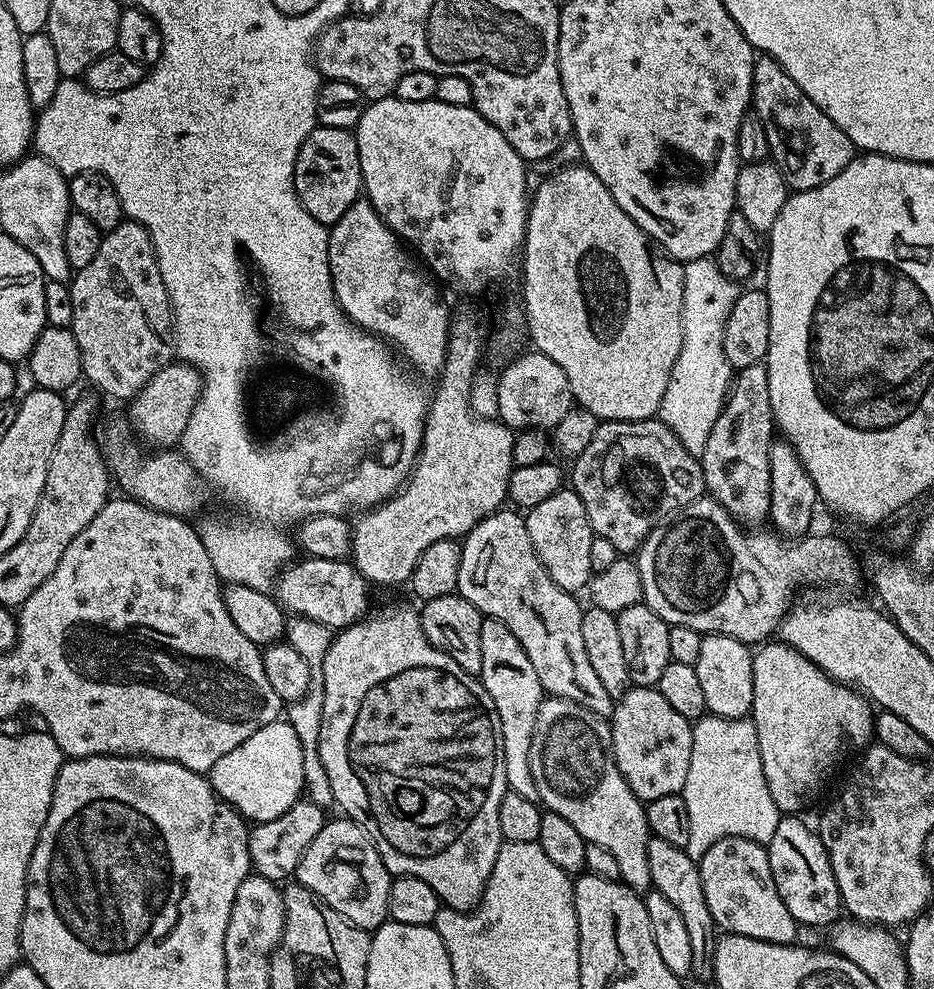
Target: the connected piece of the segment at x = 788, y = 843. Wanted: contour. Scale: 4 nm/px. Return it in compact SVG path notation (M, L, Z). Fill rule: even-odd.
M796 814L781 815L778 830L774 830L774 838L770 838L766 845L770 874L774 874L774 886L778 886L778 894L782 902L786 902L786 910L790 910L797 925L809 924L812 928L827 929L842 916L838 882L834 882L834 870L826 846L822 846L820 841L819 831L800 818Z

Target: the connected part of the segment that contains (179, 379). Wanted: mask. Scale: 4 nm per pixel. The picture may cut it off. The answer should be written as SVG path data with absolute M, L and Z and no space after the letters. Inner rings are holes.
M173 362L166 365L130 401L132 416L130 422L137 433L156 450L172 450L177 447L186 430L186 422L194 414L194 406L198 406L200 392L204 382L200 377L200 369L192 362Z

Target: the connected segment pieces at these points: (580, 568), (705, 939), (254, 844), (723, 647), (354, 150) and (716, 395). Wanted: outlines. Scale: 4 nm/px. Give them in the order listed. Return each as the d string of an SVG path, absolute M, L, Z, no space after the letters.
M568 486L550 494L546 502L538 502L538 506L527 509L526 530L546 574L550 574L550 578L554 578L562 590L573 594L583 593L594 575L590 566L590 542L594 533L590 518L586 518L582 498L578 498L578 494Z
M649 835L646 846L646 858L650 860L650 878L652 888L667 898L672 905L682 914L686 925L686 931L690 933L690 946L694 946L694 968L698 973L707 973L710 968L710 957L714 947L714 925L710 906L706 906L706 894L702 894L702 878L700 877L700 865L689 858L685 849L678 846L670 846L662 838Z
M307 798L297 800L294 806L290 806L290 810L286 810L286 814L270 822L253 823L248 834L252 872L267 880L291 881L295 877L298 862L302 862L302 854L306 854L310 842L318 838L318 830L322 830L325 823L323 810Z
M704 636L702 651L698 654L695 666L702 685L702 695L706 698L706 706L711 715L742 720L751 713L754 698L753 655L753 649L749 645L729 636Z
M316 127L302 142L296 153L294 186L302 206L318 222L331 226L350 210L354 201L361 199L360 163L356 137L349 130Z
M706 256L687 261L683 269L682 350L678 350L674 370L670 370L670 382L660 403L658 419L676 435L690 455L699 458L706 450L718 414L722 414L728 385L732 383L734 369L724 350L724 327L742 288L737 281L722 274L715 259Z

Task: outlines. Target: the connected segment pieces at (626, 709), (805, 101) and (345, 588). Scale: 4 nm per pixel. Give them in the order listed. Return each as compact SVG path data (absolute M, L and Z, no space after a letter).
M654 686L629 688L626 695L615 701L612 715L612 745L618 770L626 778L626 786L642 801L662 798L665 794L681 794L690 770L692 724Z
M757 55L752 75L751 107L762 118L766 126L766 139L770 142L770 156L780 169L789 189L805 192L830 182L854 159L854 149L850 138L834 126L834 122L782 70L782 66L773 56Z
M308 556L289 563L281 571L275 585L274 596L285 613L296 618L313 620L333 630L349 628L369 615L368 588L370 581L348 560L331 560Z

